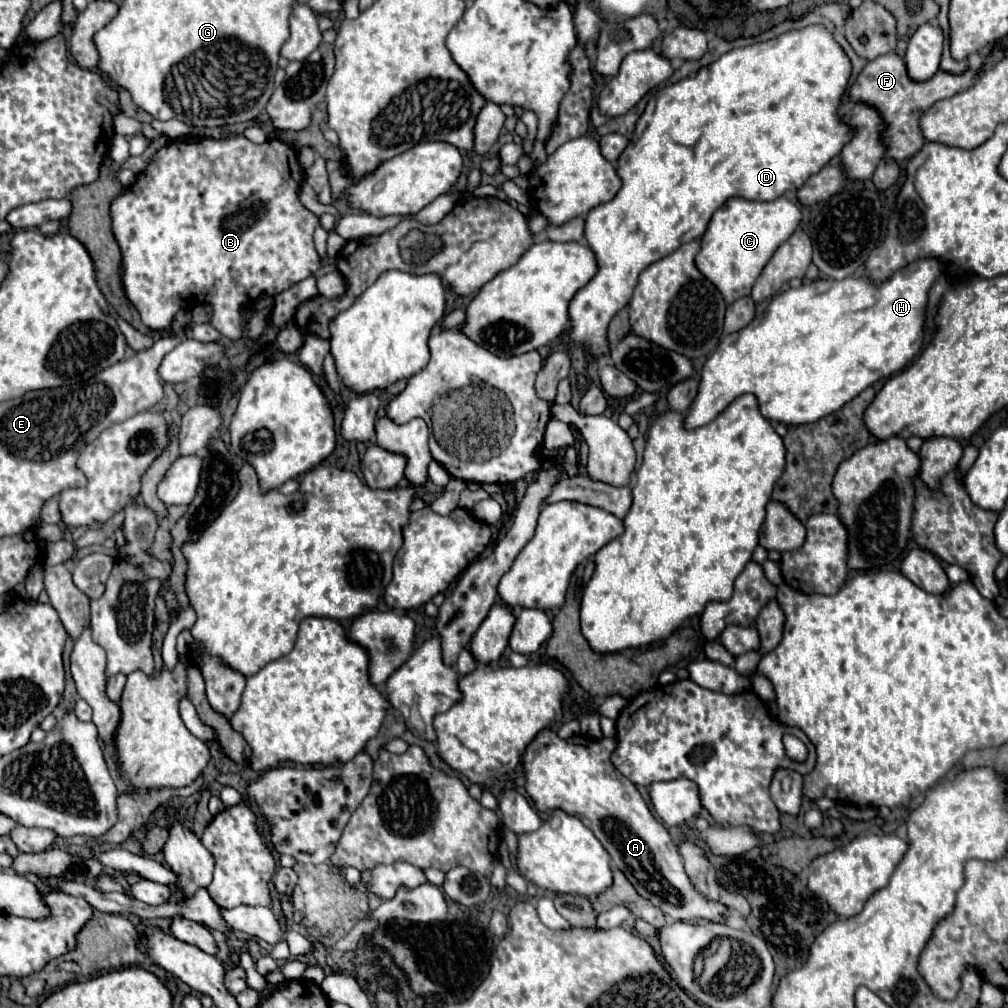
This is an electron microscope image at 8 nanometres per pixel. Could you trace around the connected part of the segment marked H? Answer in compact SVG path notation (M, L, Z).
M919 259L881 285L873 285L863 277L847 277L843 281L817 279L803 283L799 289L787 289L785 293L775 295L767 309L747 327L723 337L715 353L705 361L699 391L685 413L683 427L695 429L711 423L735 397L745 393L757 397L759 411L765 419L783 425L813 423L841 409L863 389L901 371L921 351L927 291L941 271L941 261Z

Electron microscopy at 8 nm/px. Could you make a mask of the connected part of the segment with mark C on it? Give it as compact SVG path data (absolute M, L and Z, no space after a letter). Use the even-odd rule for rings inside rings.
M733 197L713 213L709 227L701 237L701 251L695 257L695 265L731 305L733 301L751 293L761 269L767 265L775 249L793 235L799 223L799 207L785 197L767 203Z

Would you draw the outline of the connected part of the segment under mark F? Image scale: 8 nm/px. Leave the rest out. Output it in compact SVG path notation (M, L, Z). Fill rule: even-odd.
M887 53L887 55L881 55L879 59L869 61L863 67L863 71L859 73L859 77L855 79L855 83L849 89L849 101L859 101L859 103L865 103L865 105L871 105L877 109L877 113L881 115L881 119L885 123L883 137L881 137L881 141L885 145L885 155L891 157L893 161L901 163L901 161L913 157L925 143L921 129L919 129L919 115L923 111L927 111L935 101L953 97L955 93L971 87L975 77L977 75L971 69L965 71L963 75L951 75L945 71L937 71L929 81L915 83L907 75L905 61L897 53Z

